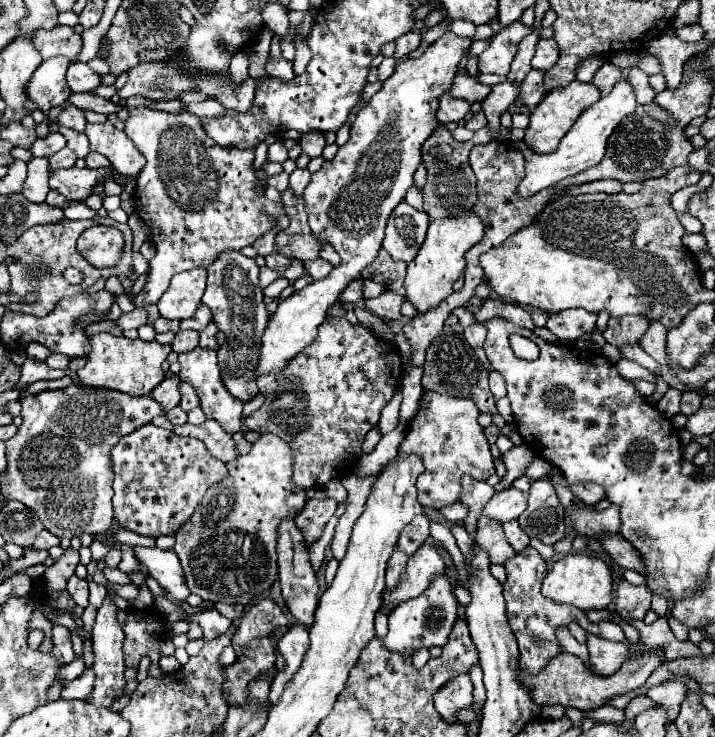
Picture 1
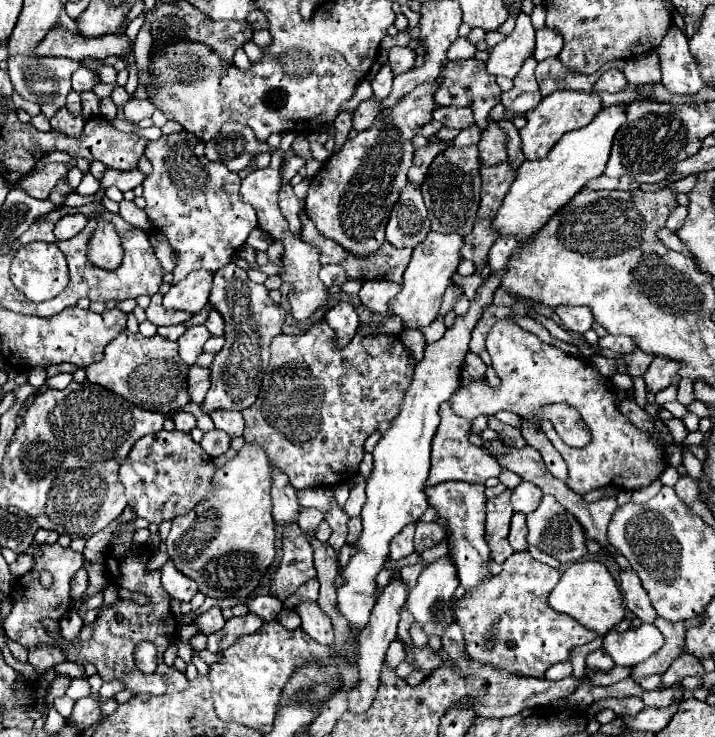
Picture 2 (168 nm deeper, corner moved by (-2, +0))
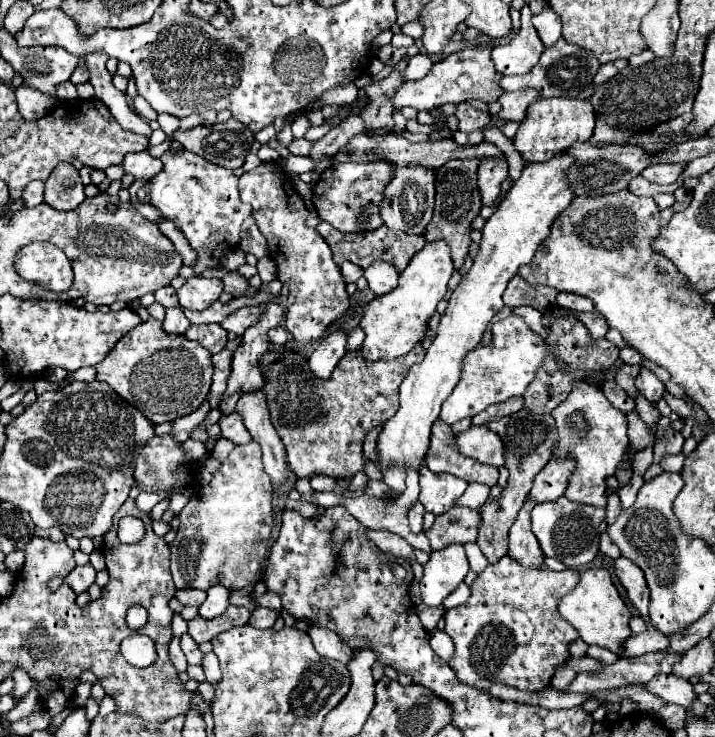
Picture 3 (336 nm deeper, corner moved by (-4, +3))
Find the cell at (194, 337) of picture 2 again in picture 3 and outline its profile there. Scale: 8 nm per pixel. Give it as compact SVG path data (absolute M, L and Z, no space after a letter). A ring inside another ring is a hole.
M191 325L185 331L185 337L199 341L211 353L223 351L225 345L227 345L227 341L229 341L227 339L227 331L221 329L221 325Z

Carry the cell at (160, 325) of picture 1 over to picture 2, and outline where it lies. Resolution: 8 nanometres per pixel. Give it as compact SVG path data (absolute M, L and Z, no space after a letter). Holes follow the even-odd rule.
M183 324L161 326L161 328L157 328L157 334L159 334L159 336L163 336L163 338L167 338L167 340L173 340L173 342L175 342L183 332L185 332L185 326L183 326Z

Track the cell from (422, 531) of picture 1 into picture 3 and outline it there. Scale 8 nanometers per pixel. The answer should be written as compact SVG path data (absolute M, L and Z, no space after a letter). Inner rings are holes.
M453 507L449 513L443 513L435 519L435 525L427 531L427 537L431 541L433 551L445 549L453 543L469 543L477 539L481 525L481 515L477 509L467 507Z

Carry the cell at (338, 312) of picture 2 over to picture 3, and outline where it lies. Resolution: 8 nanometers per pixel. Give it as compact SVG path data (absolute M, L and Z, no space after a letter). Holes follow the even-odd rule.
M343 331L329 333L329 337L319 343L319 347L311 353L307 361L313 375L317 375L319 379L329 379L335 365L345 355L345 345L347 345L347 333Z

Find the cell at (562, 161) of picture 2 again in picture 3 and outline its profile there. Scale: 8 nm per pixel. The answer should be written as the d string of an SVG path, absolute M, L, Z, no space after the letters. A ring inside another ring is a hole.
M565 151L555 155L551 161L527 165L519 181L499 203L497 211L485 221L473 267L451 293L449 305L441 315L435 339L431 341L425 359L413 365L401 383L399 411L383 425L377 445L381 467L397 465L417 469L423 463L429 449L431 427L439 417L443 401L457 385L463 357L481 341L483 331L489 327L495 313L505 305L501 295L507 283L517 275L521 265L533 261L539 243L549 235L549 225L573 201L573 191L569 189L567 179L569 167L573 167L573 159L565 155Z

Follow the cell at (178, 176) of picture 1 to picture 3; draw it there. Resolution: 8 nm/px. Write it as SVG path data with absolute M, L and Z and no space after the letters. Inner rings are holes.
M167 151L161 161L165 165L163 171L149 181L151 205L155 205L163 217L175 221L185 233L189 245L197 251L193 271L201 275L203 269L217 267L219 259L237 245L241 223L251 215L251 205L241 203L237 177L229 169L217 167L189 151L181 151L179 155Z

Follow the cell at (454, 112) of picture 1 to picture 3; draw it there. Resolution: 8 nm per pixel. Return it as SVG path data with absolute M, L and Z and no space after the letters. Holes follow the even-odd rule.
M459 103L457 107L457 119L459 119L459 131L471 133L475 129L485 129L491 123L491 115L479 109L473 109L467 103Z

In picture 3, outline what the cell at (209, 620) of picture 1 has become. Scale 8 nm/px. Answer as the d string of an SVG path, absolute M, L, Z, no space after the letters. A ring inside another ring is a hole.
M213 585L207 591L205 603L199 607L199 615L203 619L215 619L229 607L229 589L223 585Z

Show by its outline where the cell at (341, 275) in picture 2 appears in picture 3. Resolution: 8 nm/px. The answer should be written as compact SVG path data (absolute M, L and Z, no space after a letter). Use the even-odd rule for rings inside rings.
M345 261L345 263L341 265L341 273L343 273L343 279L345 279L347 283L355 283L359 277L363 277L363 269L361 269L359 265L349 263L349 261Z

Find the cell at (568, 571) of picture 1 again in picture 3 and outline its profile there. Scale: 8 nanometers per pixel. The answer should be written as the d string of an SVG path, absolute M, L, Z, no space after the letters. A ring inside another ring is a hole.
M603 567L587 569L581 573L579 585L559 601L559 613L579 631L579 637L587 645L605 647L617 655L621 655L621 641L625 641L625 637L631 637L629 629L631 611L619 597L609 571Z

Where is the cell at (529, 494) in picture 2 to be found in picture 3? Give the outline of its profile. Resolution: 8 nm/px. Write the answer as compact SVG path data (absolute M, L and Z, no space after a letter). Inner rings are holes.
M551 457L551 461L541 469L541 473L537 473L529 497L535 503L559 499L565 493L565 489L569 485L569 477L573 475L573 471L575 471L573 457L565 457L565 459Z

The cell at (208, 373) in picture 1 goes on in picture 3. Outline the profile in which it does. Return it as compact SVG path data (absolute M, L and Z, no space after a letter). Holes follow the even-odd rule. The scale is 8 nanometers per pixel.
M237 413L221 417L219 427L221 427L221 435L225 439L229 439L233 445L245 445L245 443L251 441L249 431L245 429L245 425L243 425L243 421L241 421L241 417Z

